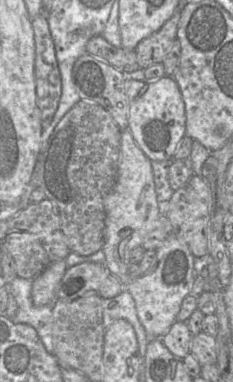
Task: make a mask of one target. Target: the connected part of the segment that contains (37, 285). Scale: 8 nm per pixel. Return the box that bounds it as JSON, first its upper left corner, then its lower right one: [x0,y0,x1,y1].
[31,260,67,306]

